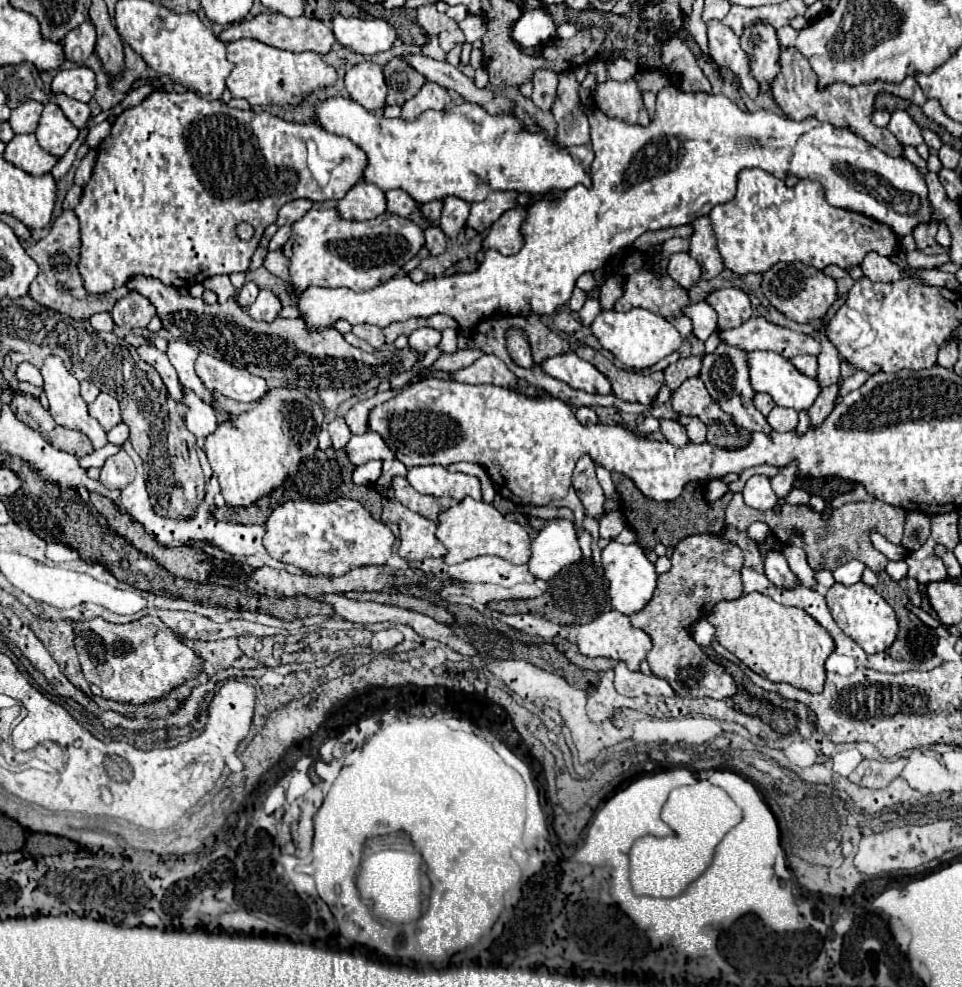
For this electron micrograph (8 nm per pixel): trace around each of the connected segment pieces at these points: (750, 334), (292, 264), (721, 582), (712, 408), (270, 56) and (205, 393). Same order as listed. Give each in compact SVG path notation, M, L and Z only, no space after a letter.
M751 317L745 321L741 327L729 329L721 333L721 339L727 341L729 345L737 345L747 351L757 351L757 349L767 349L767 351L777 351L779 355L791 359L795 355L819 355L821 343L815 337L779 327L769 323L763 317Z
M335 207L331 209L311 209L291 225L293 233L287 241L287 257L289 257L289 273L291 273L291 283L297 289L307 289L307 287L349 287L353 291L367 291L373 289L375 285L381 285L389 281L401 267L413 259L419 249L425 243L423 231L405 217L393 215L393 213L383 213L371 221L347 221L339 217L339 211Z
M691 535L673 551L671 557L671 569L667 573L661 573L657 579L657 589L653 599L647 603L645 609L631 615L631 625L643 629L653 639L653 649L647 655L647 661L651 665L651 671L659 677L669 681L669 685L675 689L679 697L711 697L711 699L729 699L737 693L737 685L733 677L725 671L723 665L713 663L703 649L693 641L691 637L691 625L705 615L709 607L713 607L719 601L739 599L743 595L743 583L741 583L741 567L743 567L743 551L735 545L725 541L721 535Z
M689 377L685 379L677 391L671 395L673 411L683 417L699 417L705 425L713 425L719 421L719 429L729 435L737 435L738 428L729 413L723 413L717 403L713 403L713 397L705 391L705 385L701 383L701 377Z
M239 39L227 43L227 59L235 65L231 75L227 77L227 87L233 97L243 97L249 105L281 105L281 107L297 107L305 97L313 95L319 89L331 87L337 81L335 67L327 65L321 55L313 51L291 53L281 51L277 47L265 45L255 39Z
M171 341L169 349L167 349L167 357L171 361L171 365L177 369L179 373L179 381L185 389L191 389L203 403L207 405L215 405L215 397L213 391L209 391L201 379L195 373L195 361L197 361L199 351L191 345L187 345L185 341Z

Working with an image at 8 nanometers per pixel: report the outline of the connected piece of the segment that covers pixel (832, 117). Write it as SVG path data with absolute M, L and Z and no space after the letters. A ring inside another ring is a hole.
M787 47L783 53L781 53L781 73L777 75L777 79L773 81L771 85L771 93L777 101L777 105L781 107L781 111L793 119L793 121L801 121L801 119L807 119L807 117L815 117L819 121L827 121L835 127L843 127L843 129L849 129L853 131L855 135L863 137L869 145L875 145L877 149L885 151L887 155L901 155L903 157L903 145L897 143L895 135L889 133L887 129L879 129L871 123L871 115L873 115L873 103L875 103L875 95L881 93L881 91L887 91L887 89L895 89L894 93L890 93L896 96L896 89L907 89L907 93L911 93L909 99L912 104L919 103L923 105L927 101L927 97L923 95L921 87L917 85L917 81L909 75L905 77L901 83L883 83L883 81L875 81L875 83L869 83L869 85L857 85L857 87L847 87L847 85L841 85L841 83L835 83L835 85L829 85L825 89L819 89L817 87L817 75L815 71L811 69L809 61L795 49L795 47Z

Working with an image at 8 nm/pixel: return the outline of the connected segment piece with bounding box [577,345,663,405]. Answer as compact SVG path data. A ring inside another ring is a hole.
M581 345L577 349L577 355L585 361L589 361L591 365L595 365L613 385L613 393L615 397L623 399L623 401L631 401L631 403L643 403L649 405L655 397L657 391L663 385L663 373L653 373L653 375L637 375L625 369L615 367L609 359L605 359L601 353L597 353L591 347Z

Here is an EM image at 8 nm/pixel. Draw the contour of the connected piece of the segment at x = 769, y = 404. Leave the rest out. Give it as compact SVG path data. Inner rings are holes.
M755 393L755 395L753 395L753 403L755 403L755 407L757 407L763 415L769 415L769 411L775 407L773 399L771 399L767 393Z

